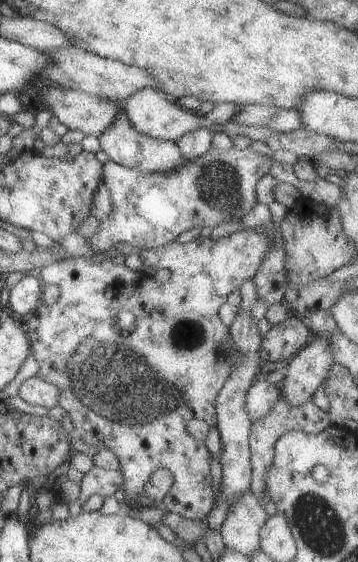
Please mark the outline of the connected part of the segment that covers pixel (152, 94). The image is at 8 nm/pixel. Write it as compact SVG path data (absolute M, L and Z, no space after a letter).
M150 87L137 88L123 102L125 115L135 131L158 140L167 140L173 143L195 128L217 130L220 123L225 123L225 121L232 119L232 115L242 108L241 105L237 106L231 102L228 104L221 103L214 104L211 111L206 114L200 114L197 111L190 111L180 107L163 91L154 90Z

